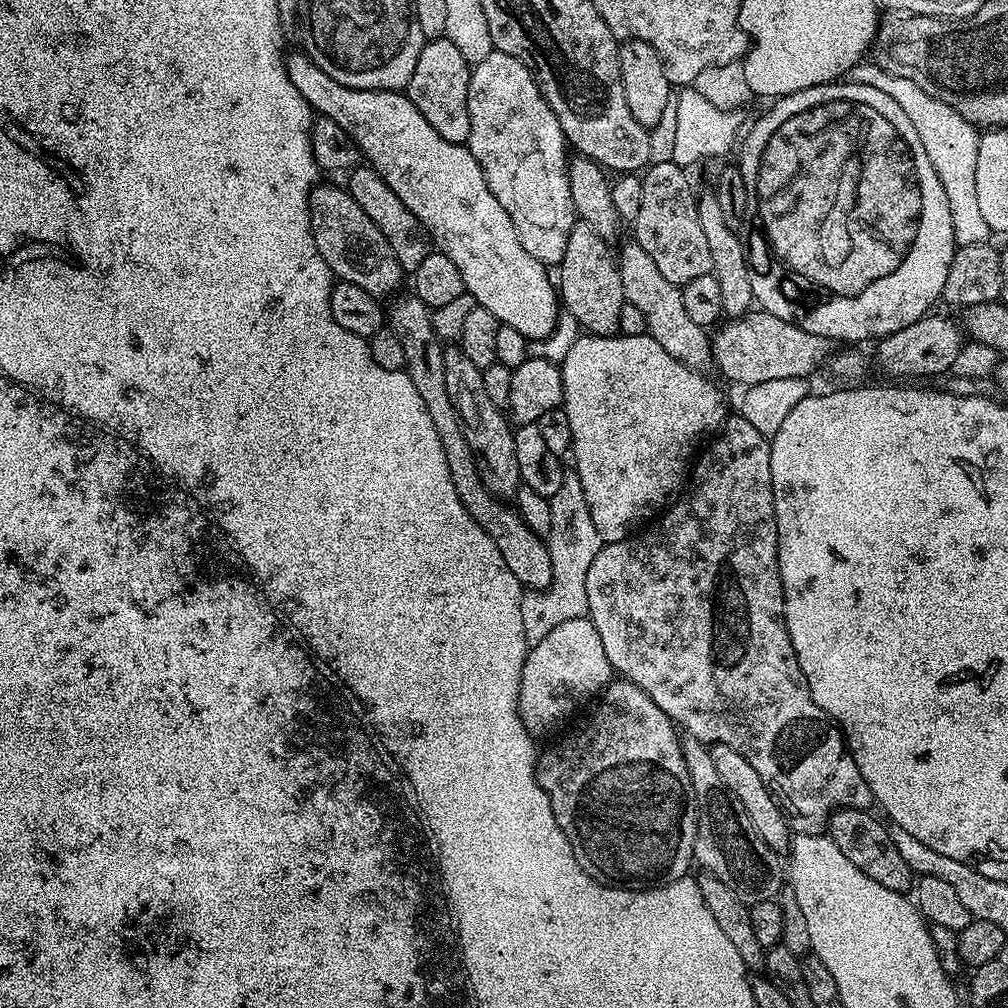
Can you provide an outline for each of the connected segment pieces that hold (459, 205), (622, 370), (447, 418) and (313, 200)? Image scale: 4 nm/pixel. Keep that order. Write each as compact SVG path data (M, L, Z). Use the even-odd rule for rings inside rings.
M297 50L289 51L284 61L290 82L294 82L294 90L306 98L306 102L312 107L313 113L330 118L356 143L361 157L366 161L367 167L374 171L402 198L406 210L422 222L422 226L428 232L428 238L432 241L435 251L446 254L454 266L458 266L458 274L462 274L464 290L476 299L479 307L490 310L494 318L498 318L501 324L514 326L518 334L522 334L530 340L544 339L554 330L557 317L562 312L558 303L558 288L548 277L549 269L538 258L530 258L526 250L522 250L522 242L518 242L518 230L502 210L498 198L490 194L490 186L482 174L482 166L470 154L467 146L446 142L422 113L418 106L410 102L410 98L403 91L383 92L382 90L358 90L357 88L344 88L338 82L330 79L317 64L308 57L307 52Z
M581 334L559 365L564 390L562 407L566 418L570 418L570 456L576 459L574 471L582 482L582 494L586 494L594 530L598 530L604 544L625 540L681 495L690 465L701 447L700 440L707 441L723 429L730 409L724 405L723 394L704 377L707 375L703 371L678 362L678 358L666 354L647 334Z
M415 294L404 295L397 295L391 301L393 304L387 305L386 324L394 334L398 334L398 342L402 342L410 382L418 386L418 394L422 402L426 402L426 414L430 414L434 421L438 438L442 438L442 446L446 450L446 466L450 466L450 478L454 478L454 490L458 490L458 498L462 498L462 506L466 506L474 522L478 522L482 530L486 530L486 534L494 538L498 554L502 554L506 566L514 570L514 578L518 578L525 589L546 590L552 584L552 563L545 537L534 534L534 530L530 530L530 526L522 522L515 507L508 505L507 508L503 499L493 496L484 488L474 454L470 446L466 446L458 414L454 414L454 406L450 406L450 394L446 394L445 345L432 325L432 309L427 308Z
M317 183L308 193L308 209L312 219L314 246L318 246L318 254L322 254L333 277L337 281L354 282L354 286L362 286L366 294L377 298L399 293L400 283L403 280L405 283L406 273L398 258L394 258L390 242L382 238L382 230L370 222L370 217L364 213L362 206L358 206L358 202L354 202L347 187L340 185L339 188L336 184L324 183Z

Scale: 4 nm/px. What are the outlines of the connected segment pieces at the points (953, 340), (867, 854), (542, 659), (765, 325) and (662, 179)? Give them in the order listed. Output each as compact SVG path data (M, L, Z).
M929 314L918 322L894 334L881 336L876 348L876 364L888 376L940 376L952 372L954 358L958 358L961 348L966 343L961 325L944 316Z
M839 808L828 819L826 834L834 846L838 846L838 850L842 850L842 854L846 854L846 858L850 858L858 870L862 870L862 874L874 878L874 882L886 886L886 890L907 893L913 887L914 874L910 866L906 866L902 854L898 854L891 831L887 827L884 829L885 821L879 815L871 816L870 813L863 808Z
M587 616L570 618L570 622L554 626L554 630L550 630L542 642L529 647L522 666L518 706L526 730L533 738L541 738L547 732L554 731L588 699L591 701L597 694L603 693L613 680L610 658L606 658L602 638L592 620Z
M753 310L743 318L732 318L724 323L715 329L716 336L714 332L711 337L714 368L739 386L770 382L773 378L803 380L823 364L825 367L830 356L830 341L826 338L810 334L763 310Z
M671 159L658 160L649 163L642 176L642 206L634 221L634 243L650 254L652 261L658 265L658 271L666 277L666 282L683 286L694 278L711 273L710 246L698 223L696 196L684 173L687 171L681 165L673 164Z

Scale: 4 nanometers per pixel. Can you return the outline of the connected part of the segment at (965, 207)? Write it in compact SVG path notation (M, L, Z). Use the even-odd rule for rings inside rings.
M861 62L848 71L847 79L853 84L874 86L874 90L882 90L882 94L894 98L898 107L910 118L914 131L922 146L926 146L926 158L934 166L934 174L938 174L938 182L942 182L942 190L946 190L946 202L950 202L950 219L954 221L954 238L959 246L971 244L987 244L990 233L986 226L986 218L978 206L978 186L974 178L974 170L978 166L978 142L981 133L975 124L966 122L958 110L946 106L938 98L926 94L922 86L914 86L910 78L902 78L882 70L875 62Z

